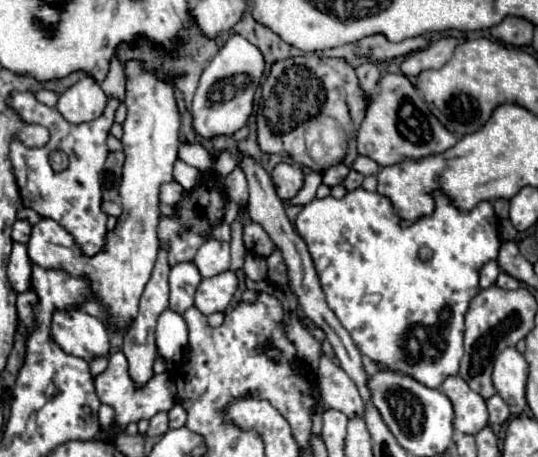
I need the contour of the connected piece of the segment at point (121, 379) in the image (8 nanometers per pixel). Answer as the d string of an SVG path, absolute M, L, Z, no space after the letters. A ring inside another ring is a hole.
M121 351L109 355L107 369L103 373L99 373L93 379L93 383L95 383L95 391L97 391L97 397L101 399L101 403L107 403L115 409L115 419L119 423L119 429L109 431L109 435L117 435L119 431L125 429L127 423L133 423L133 421L139 421L139 419L151 419L159 411L169 411L175 405L175 383L171 381L171 377L167 373L153 375L151 381L147 381L147 385L135 389L135 383L129 377L129 371L127 371L127 359Z

